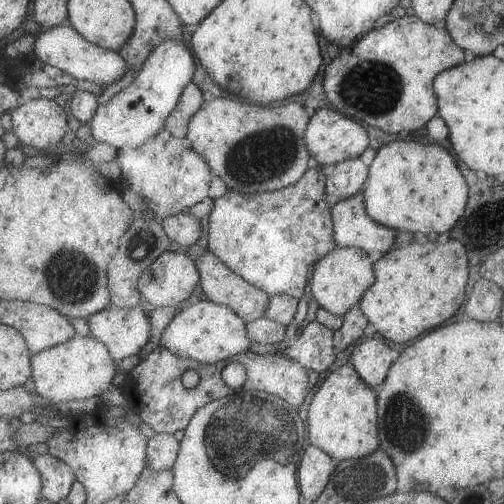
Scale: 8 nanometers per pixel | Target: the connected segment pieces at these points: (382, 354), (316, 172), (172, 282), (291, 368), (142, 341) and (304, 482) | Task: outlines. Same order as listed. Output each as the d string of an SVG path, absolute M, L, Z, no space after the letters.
M382 338L361 340L351 354L350 363L355 365L359 374L368 385L379 389L385 382L390 368L398 354L385 344Z
M312 164L310 169L295 184L278 191L243 194L227 190L222 197L214 199L214 207L208 222L208 247L233 272L268 292L270 296L290 294L295 298L305 297L308 288L309 268L318 263L337 247L334 237L332 206L327 202L327 170Z
M182 250L164 252L145 272L139 288L151 307L174 306L201 284L198 264Z
M247 351L242 355L236 356L228 362L239 362L246 370L246 380L243 384L245 390L267 391L274 395L283 397L293 406L299 407L305 402L305 396L309 396L309 371L299 361L293 360L290 357L286 358L281 352L274 355L260 355Z
M109 306L91 315L89 321L93 336L102 340L117 363L127 356L139 354L151 340L151 322L143 306L119 308Z
M309 443L298 470L302 496L315 502L326 490L338 463L322 448Z

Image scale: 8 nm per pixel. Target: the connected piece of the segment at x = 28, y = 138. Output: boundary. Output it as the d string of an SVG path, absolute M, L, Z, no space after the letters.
M32 99L12 111L11 117L13 132L19 138L20 146L30 152L42 153L46 148L59 144L71 130L65 108L63 105L59 106L59 102L54 99Z

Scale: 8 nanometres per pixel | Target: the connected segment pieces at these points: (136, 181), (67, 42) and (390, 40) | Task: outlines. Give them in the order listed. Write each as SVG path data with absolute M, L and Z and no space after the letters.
M166 128L142 147L126 147L118 151L122 178L153 208L160 220L173 212L183 213L209 196L215 174L211 165L192 147L192 142L173 136Z
M72 25L42 30L35 39L35 48L32 54L39 57L45 64L68 72L76 80L87 80L103 86L121 80L128 69L127 61L119 51L107 50L91 43Z
M419 15L395 19L382 27L375 27L353 46L343 48L343 54L332 59L325 69L323 84L327 98L334 108L348 117L381 128L387 134L421 130L439 112L438 93L434 80L444 70L466 62L466 51L456 42L444 25L427 24Z

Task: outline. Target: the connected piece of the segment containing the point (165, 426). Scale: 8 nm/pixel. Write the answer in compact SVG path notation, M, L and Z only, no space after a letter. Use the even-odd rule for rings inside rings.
M159 345L150 355L140 360L139 366L131 372L131 380L129 380L129 388L133 392L131 398L135 398L135 392L137 392L137 398L143 404L143 406L135 406L135 410L139 410L138 416L156 433L175 434L179 430L186 430L198 409L214 400L232 395L236 391L228 387L221 376L225 365L224 361L203 364L197 359L186 359L171 352L167 347ZM187 370L194 370L199 374L199 383L192 389L183 384L183 374Z

